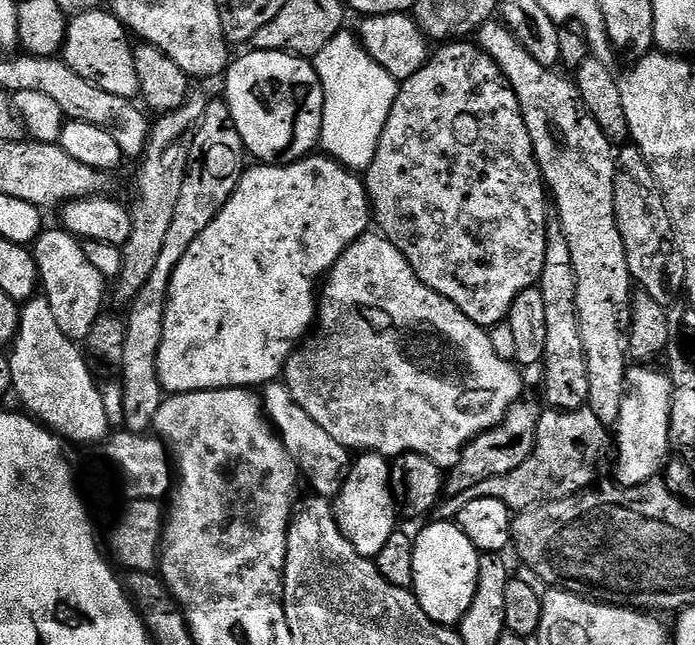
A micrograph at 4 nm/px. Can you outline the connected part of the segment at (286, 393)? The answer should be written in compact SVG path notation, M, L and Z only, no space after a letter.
M273 382L267 385L263 389L262 399L265 413L272 421L272 427L279 432L281 440L296 457L303 475L307 479L308 476L312 479L312 484L316 487L315 495L320 498L335 498L342 490L344 480L348 477L349 449L343 448L337 440L330 438L330 434L326 434L326 430L318 426L318 422L308 417L306 410L302 410L302 406L294 402L290 390L283 382Z

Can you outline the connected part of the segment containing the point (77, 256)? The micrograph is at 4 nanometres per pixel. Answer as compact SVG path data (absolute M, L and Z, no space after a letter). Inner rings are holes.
M45 227L34 241L34 255L37 269L48 275L46 295L50 302L50 310L54 310L54 318L62 334L77 342L87 341L90 326L105 311L104 287L106 281L94 265L82 254L81 241L63 227Z

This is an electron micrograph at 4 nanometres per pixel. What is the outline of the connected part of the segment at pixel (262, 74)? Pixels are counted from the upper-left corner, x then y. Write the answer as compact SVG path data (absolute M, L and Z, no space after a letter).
M248 50L245 56L240 56L237 60L235 57L231 61L223 80L222 96L230 110L230 118L242 138L245 153L251 159L253 156L253 161L265 164L293 164L295 160L303 160L319 145L324 91L316 73L316 65L311 59L293 56L291 52Z

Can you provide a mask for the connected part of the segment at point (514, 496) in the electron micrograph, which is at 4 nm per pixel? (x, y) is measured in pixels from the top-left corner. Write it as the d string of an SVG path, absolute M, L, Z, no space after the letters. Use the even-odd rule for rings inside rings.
M544 410L540 413L540 431L538 433L538 455L534 454L518 466L518 470L510 470L510 474L502 474L499 478L490 478L487 482L478 482L478 486L466 490L457 496L445 495L440 503L432 509L430 516L433 521L447 520L455 521L460 515L462 506L466 502L474 502L474 498L498 498L498 502L506 502L508 509L513 512L525 512L528 508L533 508L535 504L545 504L546 502L558 502L567 496L574 496L593 487L596 476L591 472L591 468L600 468L604 460L600 456L592 456L596 448L588 444L584 448L584 453L580 453L580 448L572 444L568 448L569 456L559 456L556 451L564 448L568 444L567 436L584 436L588 428L584 424L579 424L576 418L562 419L561 413L555 410ZM539 456L544 459L544 468L548 472L540 472ZM564 467L568 467L572 472L560 472Z

